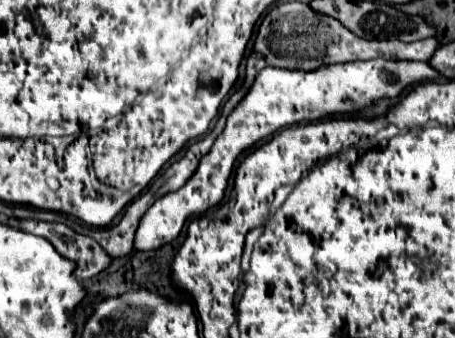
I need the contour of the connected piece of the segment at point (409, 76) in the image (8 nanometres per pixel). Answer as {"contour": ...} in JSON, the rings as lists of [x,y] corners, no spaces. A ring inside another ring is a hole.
{"contour":[[[372,59],[372,61],[356,61],[356,63],[336,63],[336,65],[322,65],[314,71],[290,71],[290,69],[278,69],[278,67],[266,67],[262,69],[252,87],[248,89],[248,93],[244,95],[244,99],[238,103],[238,107],[234,107],[234,111],[228,115],[226,127],[224,131],[218,135],[218,139],[214,141],[210,153],[206,153],[200,163],[198,169],[194,171],[192,179],[186,181],[184,187],[180,187],[174,193],[164,195],[162,199],[158,199],[144,215],[144,219],[140,219],[140,227],[138,227],[135,239],[134,250],[136,252],[152,251],[158,249],[170,241],[174,241],[178,237],[178,233],[182,231],[186,219],[190,215],[200,215],[206,213],[210,207],[218,205],[224,197],[226,185],[228,185],[228,177],[232,173],[234,161],[236,157],[250,149],[254,143],[270,137],[272,133],[276,133],[278,129],[284,129],[288,125],[300,123],[300,121],[316,121],[334,113],[352,113],[356,109],[368,107],[378,99],[394,99],[398,97],[410,83],[422,83],[422,81],[432,81],[438,79],[438,73],[432,71],[432,67],[428,67],[424,61],[386,61],[386,59]],[[228,123],[238,123],[234,129],[228,131]]]}

